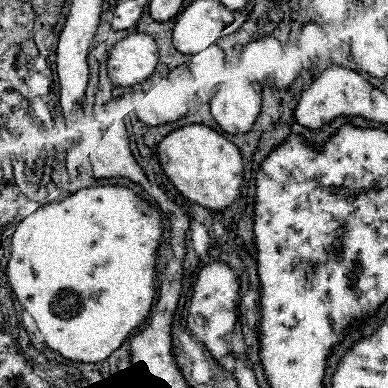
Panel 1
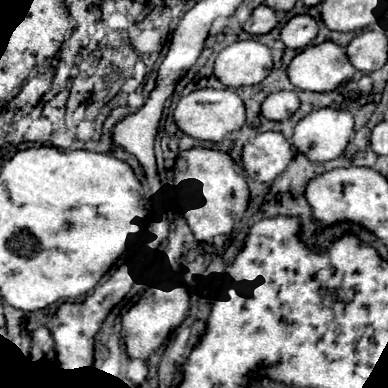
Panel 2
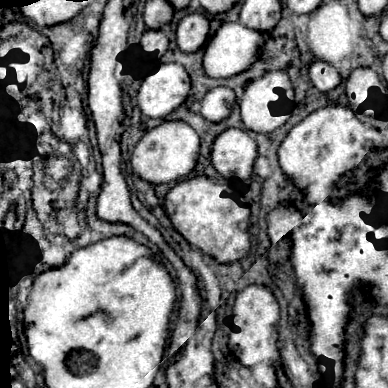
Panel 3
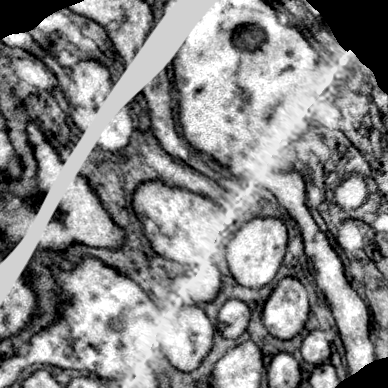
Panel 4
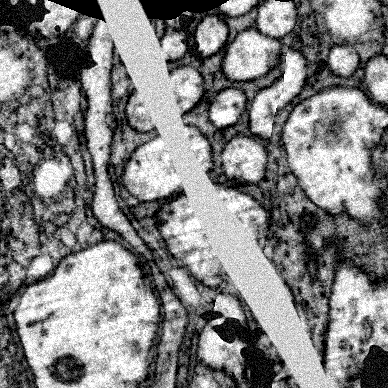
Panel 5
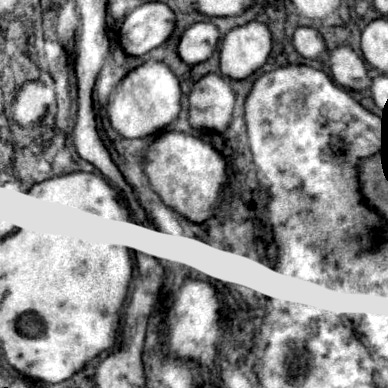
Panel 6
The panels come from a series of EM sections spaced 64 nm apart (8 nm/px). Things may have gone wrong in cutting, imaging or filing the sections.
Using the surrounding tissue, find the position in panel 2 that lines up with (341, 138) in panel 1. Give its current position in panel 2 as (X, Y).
(343, 232)

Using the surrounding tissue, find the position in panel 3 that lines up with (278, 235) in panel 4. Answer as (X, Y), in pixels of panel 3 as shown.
(143, 160)

